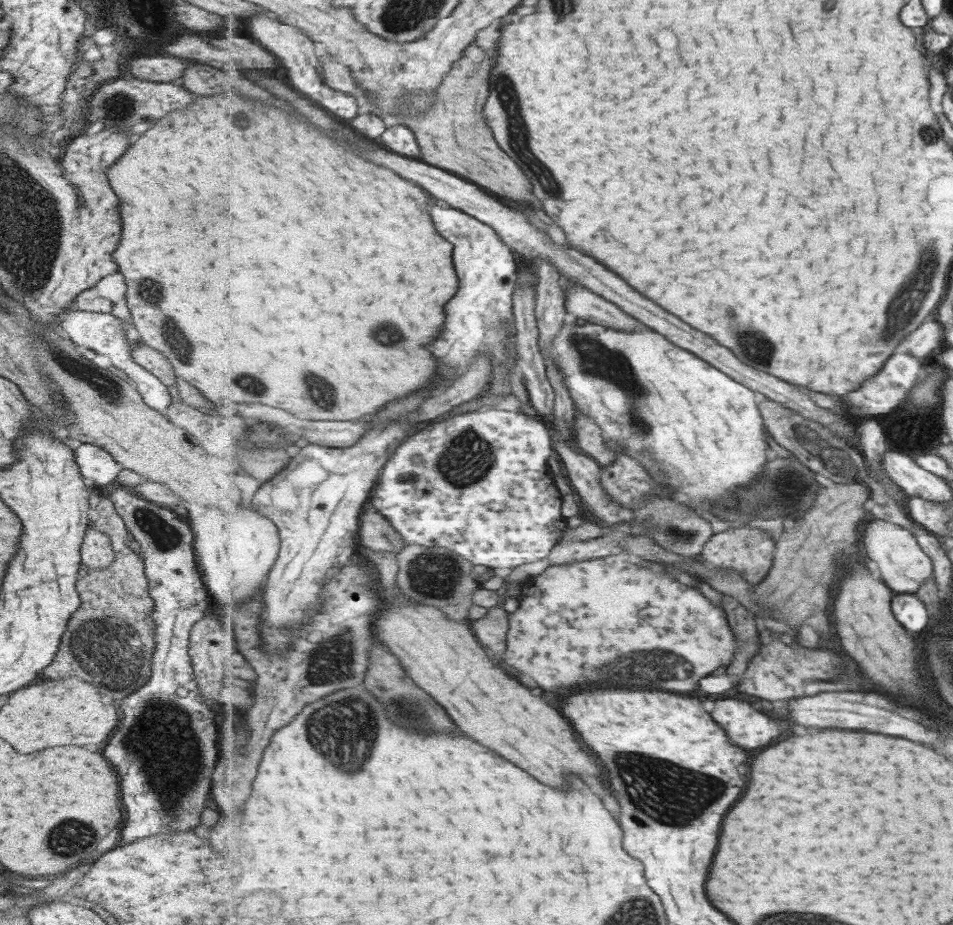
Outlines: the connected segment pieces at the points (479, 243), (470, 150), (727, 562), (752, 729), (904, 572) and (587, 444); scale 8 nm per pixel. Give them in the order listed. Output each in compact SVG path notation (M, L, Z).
M434 203L430 209L441 236L454 244L454 260L457 265L457 274L460 276L460 290L445 306L447 322L444 324L444 334L429 346L432 354L438 360L438 364L441 364L441 368L443 368L440 372L441 376L443 376L443 384L437 383L437 388L433 388L433 392L429 392L429 396L433 396L435 392L451 390L452 384L467 371L467 368L470 368L470 364L473 364L477 356L480 356L482 352L489 354L489 358L493 360L491 384L489 384L488 389L482 396L489 397L498 394L503 394L504 398L512 396L511 382L507 379L507 376L509 376L509 366L507 364L509 364L509 360L514 360L514 364L518 362L518 350L516 349L518 328L516 327L514 313L514 295L519 278L518 255L512 247L505 244L496 229L485 224L484 221L479 220L477 217L455 207L442 208L434 205Z
M471 45L463 52L463 58L445 74L432 106L424 114L410 114L409 117L399 114L398 119L416 134L422 150L421 160L474 182L492 197L525 207L529 204L525 196L533 196L533 184L523 168L495 142L493 130L481 114L491 94L489 74L493 66L495 56L479 54L479 46Z
M747 524L730 526L726 531L715 534L705 545L700 559L715 568L737 571L743 579L758 584L766 579L773 567L777 541L767 531L756 529Z
M719 700L713 716L717 716L717 724L733 736L733 744L741 748L755 750L781 736L781 726L775 720L743 700Z
M871 517L863 534L863 556L877 564L881 578L894 593L911 594L919 590L932 574L932 560L920 548L916 537L901 526Z
M577 410L573 429L576 431L578 447L602 468L615 460L615 452L604 443L601 428L587 414Z

